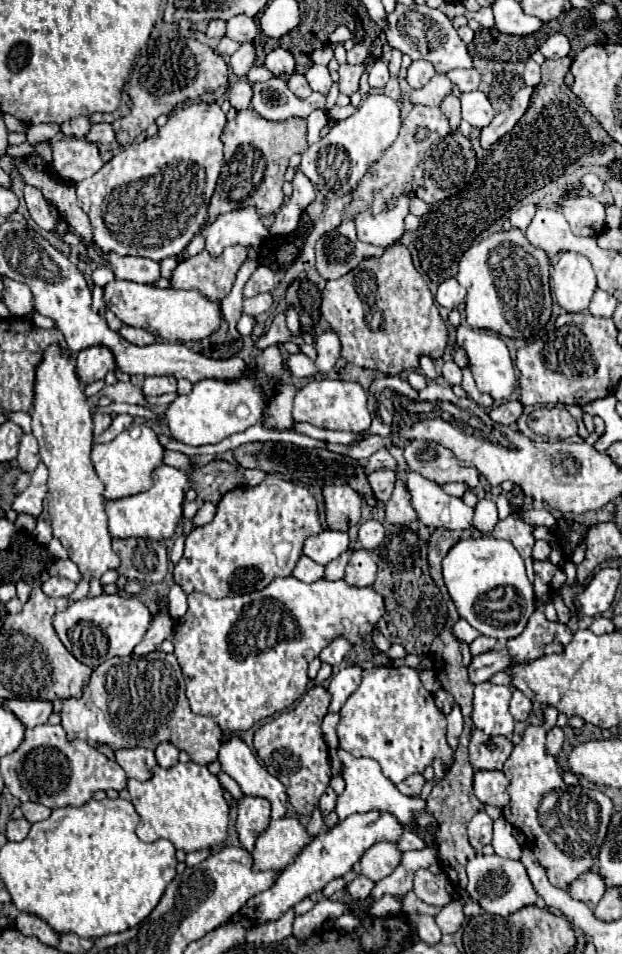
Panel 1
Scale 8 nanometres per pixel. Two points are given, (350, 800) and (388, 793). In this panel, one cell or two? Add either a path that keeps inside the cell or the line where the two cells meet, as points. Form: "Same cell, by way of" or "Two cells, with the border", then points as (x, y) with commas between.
Same cell, by way of (369, 799)

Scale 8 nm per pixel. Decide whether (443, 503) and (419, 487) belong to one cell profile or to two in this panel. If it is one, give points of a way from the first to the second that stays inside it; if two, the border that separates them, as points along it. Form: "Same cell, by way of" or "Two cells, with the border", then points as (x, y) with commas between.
Same cell, by way of (443, 501)

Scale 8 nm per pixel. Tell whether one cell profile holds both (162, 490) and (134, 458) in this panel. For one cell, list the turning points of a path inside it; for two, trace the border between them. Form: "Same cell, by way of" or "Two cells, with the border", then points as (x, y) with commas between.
Two cells, with the border (105, 501), (117, 500), (149, 490), (153, 486), (152, 472), (163, 463)

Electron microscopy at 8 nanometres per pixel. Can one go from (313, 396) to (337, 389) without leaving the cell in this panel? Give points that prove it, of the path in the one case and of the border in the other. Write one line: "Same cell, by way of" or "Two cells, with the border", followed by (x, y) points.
Same cell, by way of (325, 391)

